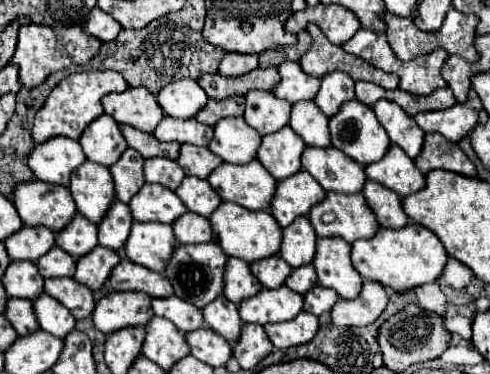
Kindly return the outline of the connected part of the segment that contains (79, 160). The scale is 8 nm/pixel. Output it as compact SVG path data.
M55 136L47 144L35 144L29 156L29 168L33 174L51 184L69 184L69 174L85 162L85 154L77 140L67 140L65 136Z

